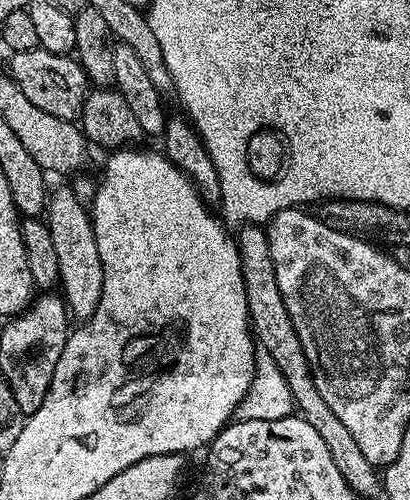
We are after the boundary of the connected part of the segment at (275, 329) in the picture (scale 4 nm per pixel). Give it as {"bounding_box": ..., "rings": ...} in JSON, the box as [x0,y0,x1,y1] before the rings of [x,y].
{"bounding_box":[236,225,356,476],"rings":[[[258,225],[239,226],[236,231],[236,242],[244,277],[246,304],[250,314],[250,330],[257,346],[266,349],[272,360],[276,361],[277,368],[284,375],[284,381],[288,383],[288,389],[291,390],[297,414],[318,429],[340,473],[349,476],[350,470],[354,467],[350,458],[355,458],[356,448],[350,442],[348,429],[340,425],[340,417],[336,417],[336,413],[328,409],[328,401],[324,401],[324,397],[320,397],[316,389],[316,381],[308,357],[304,353],[304,345],[300,345],[300,333],[296,333],[296,325],[292,325],[292,317],[288,317],[288,305],[284,305],[282,300],[280,285],[276,285],[276,269],[272,265],[272,249],[265,230]]]}

